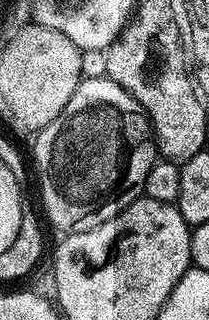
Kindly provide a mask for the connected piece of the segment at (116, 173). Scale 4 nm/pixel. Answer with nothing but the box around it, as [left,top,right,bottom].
[34,76,157,234]

